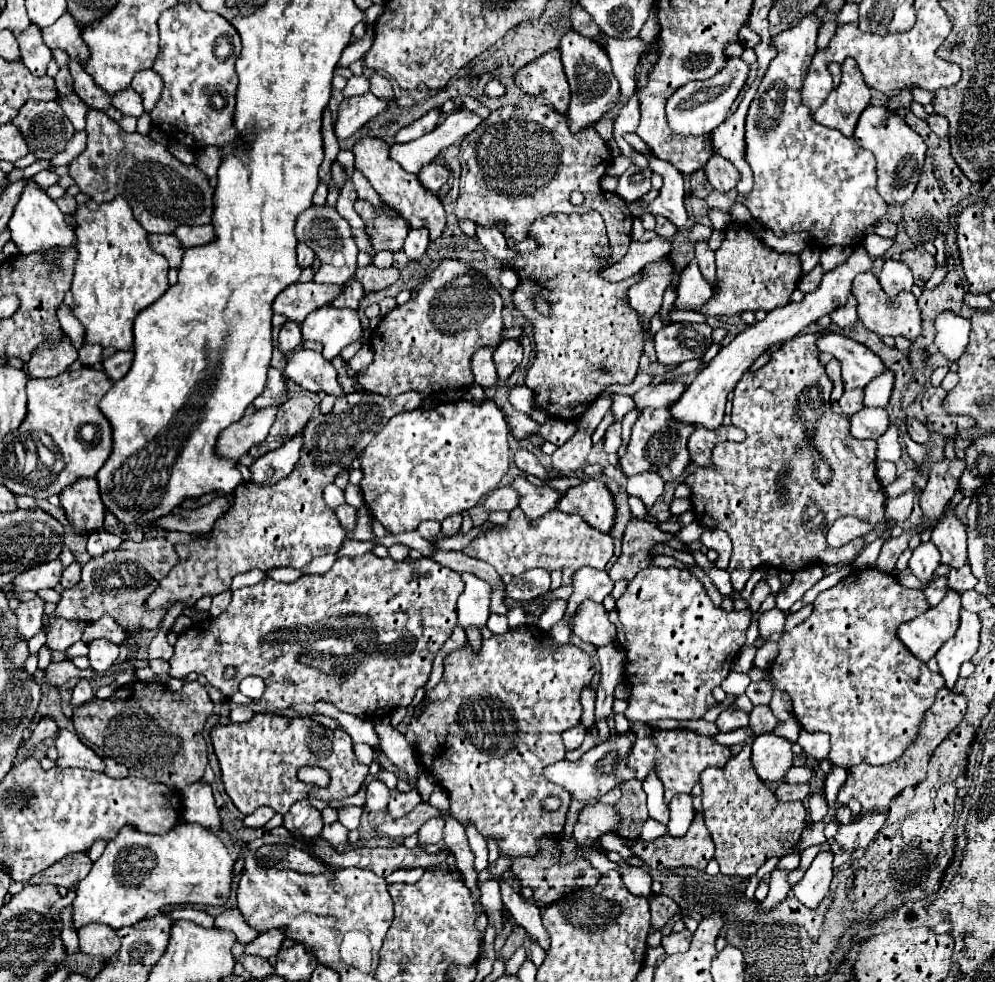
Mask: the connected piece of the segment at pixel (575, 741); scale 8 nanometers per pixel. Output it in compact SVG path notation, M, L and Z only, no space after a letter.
M579 723L577 727L573 727L573 729L567 729L561 737L563 737L563 745L565 745L565 749L567 751L573 751L573 749L579 749L581 747L581 743L583 743L583 737L585 737L585 727L583 727L583 723Z

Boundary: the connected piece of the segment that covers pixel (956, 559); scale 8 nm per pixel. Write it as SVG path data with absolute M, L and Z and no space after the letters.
M949 503L945 517L933 529L931 541L941 553L941 563L957 569L961 565L967 565L967 529L951 513L951 507L953 507L953 503Z

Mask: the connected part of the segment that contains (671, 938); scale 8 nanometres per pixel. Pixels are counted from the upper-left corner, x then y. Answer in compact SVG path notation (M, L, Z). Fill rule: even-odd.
M683 929L681 933L669 933L669 935L665 935L663 941L661 941L661 945L663 945L663 949L665 949L665 955L685 953L685 951L689 951L691 939L693 939L691 931Z

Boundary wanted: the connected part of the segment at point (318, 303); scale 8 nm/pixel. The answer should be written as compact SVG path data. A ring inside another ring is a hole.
M293 283L273 301L273 313L285 315L289 321L301 323L311 311L329 305L343 287L319 285L319 283Z

